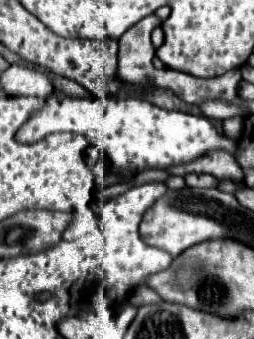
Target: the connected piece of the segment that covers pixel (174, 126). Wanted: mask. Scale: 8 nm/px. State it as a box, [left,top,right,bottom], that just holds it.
[16,92,238,170]

